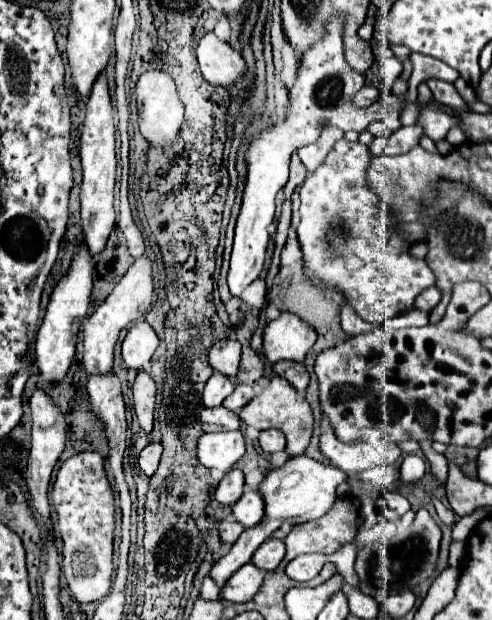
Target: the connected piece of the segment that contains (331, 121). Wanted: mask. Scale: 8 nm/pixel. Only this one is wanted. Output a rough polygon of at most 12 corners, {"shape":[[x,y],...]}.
{"shape":[[341,16],[303,54],[279,126],[247,150],[231,296],[261,274],[291,152],[323,126],[363,132],[385,106],[353,106]]}

